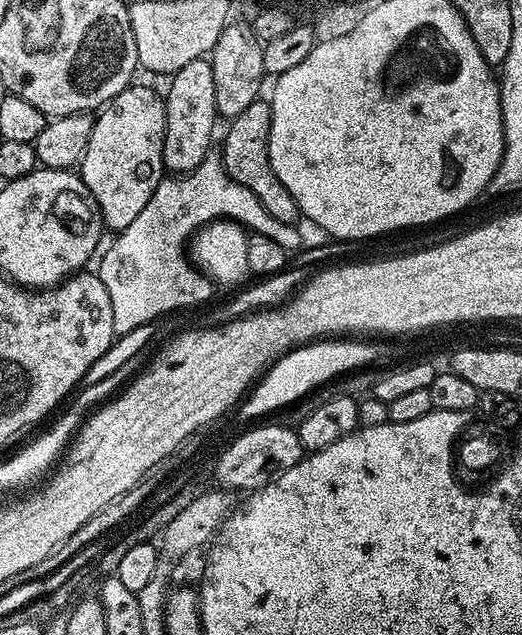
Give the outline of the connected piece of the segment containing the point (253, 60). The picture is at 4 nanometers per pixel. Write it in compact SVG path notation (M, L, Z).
M231 20L220 32L220 40L216 40L210 49L208 61L212 68L212 84L216 88L216 108L223 119L240 116L248 104L259 101L262 78L267 77L262 48L263 43L254 35L253 25L249 21Z

